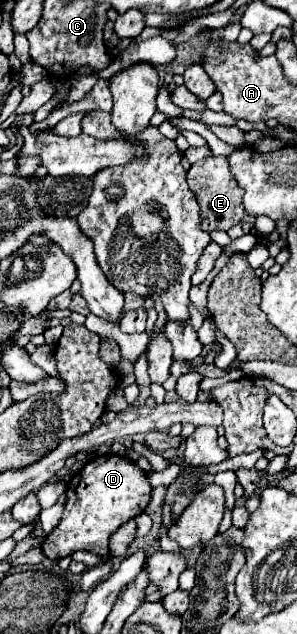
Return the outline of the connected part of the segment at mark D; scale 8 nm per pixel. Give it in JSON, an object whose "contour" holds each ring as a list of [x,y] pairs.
{"contour":[[[96,455],[90,459],[66,487],[64,515],[50,535],[42,543],[42,551],[48,559],[62,559],[74,551],[90,551],[100,557],[108,557],[108,539],[128,519],[140,515],[150,501],[152,487],[148,475],[130,459],[120,455]]]}

